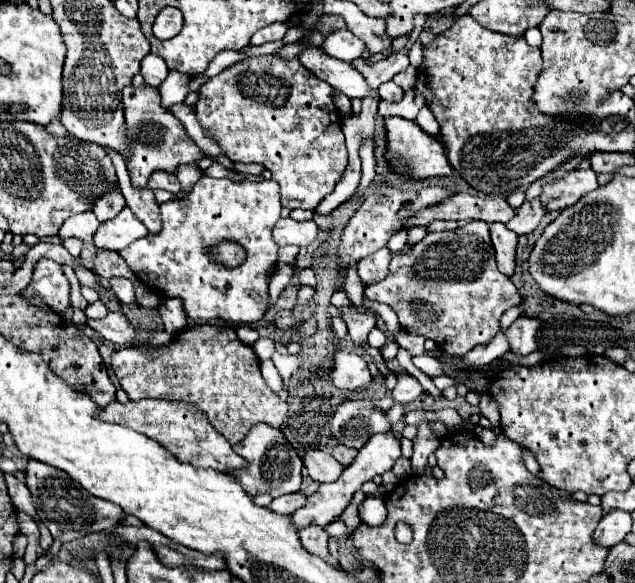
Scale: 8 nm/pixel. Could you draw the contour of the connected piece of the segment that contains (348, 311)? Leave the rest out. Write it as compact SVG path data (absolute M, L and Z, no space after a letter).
M354 305L348 307L340 307L340 317L346 321L348 325L348 335L352 337L352 341L362 347L362 341L366 341L368 331L376 325L376 317L372 313L360 313Z

